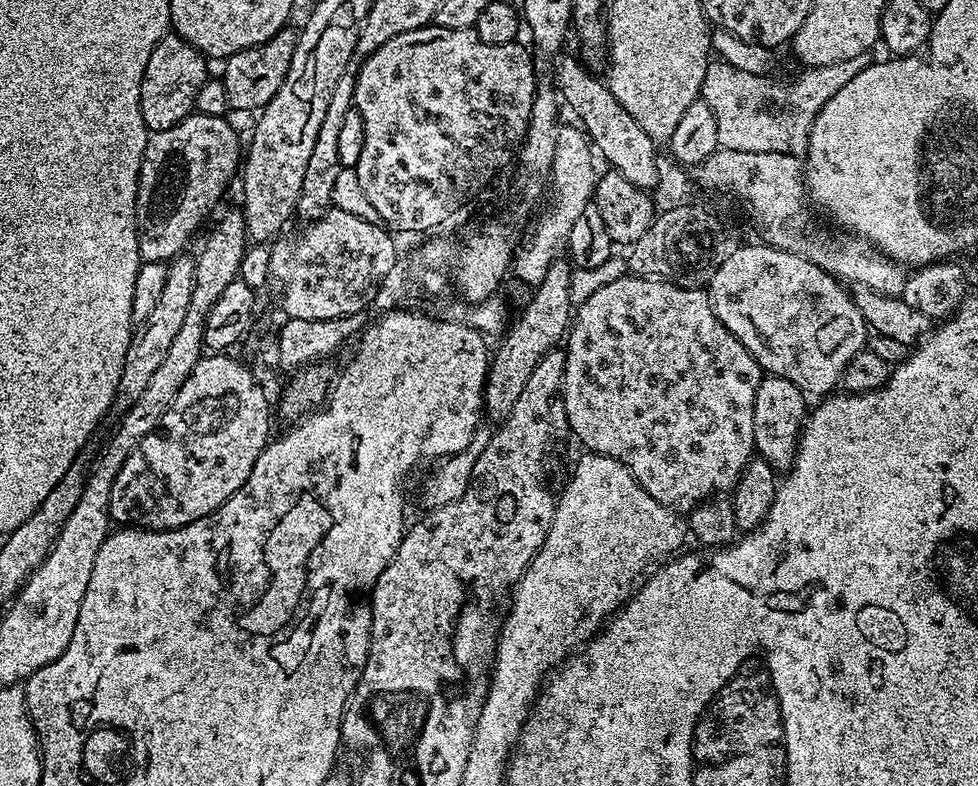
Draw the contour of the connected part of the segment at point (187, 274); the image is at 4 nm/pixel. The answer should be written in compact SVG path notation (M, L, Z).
M181 254L168 264L166 286L154 310L145 320L139 321L138 327L133 331L132 341L126 350L126 362L122 366L122 378L118 382L116 397L112 399L111 411L116 414L129 412L138 402L142 390L150 383L150 378L158 370L158 366L170 351L174 337L178 330L182 330L182 322L186 318L186 310L190 310L190 294L194 294L194 278L196 277L195 259L188 254Z

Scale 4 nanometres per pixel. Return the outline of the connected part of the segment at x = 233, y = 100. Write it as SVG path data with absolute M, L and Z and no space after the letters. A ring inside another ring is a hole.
M285 26L266 42L255 44L254 47L241 52L235 52L223 61L222 79L229 109L237 108L240 112L253 111L252 113L255 113L257 110L263 110L270 102L270 98L278 94L278 90L286 82L286 74L290 70L290 62L294 58L296 49L297 33L291 32L290 29L291 27Z

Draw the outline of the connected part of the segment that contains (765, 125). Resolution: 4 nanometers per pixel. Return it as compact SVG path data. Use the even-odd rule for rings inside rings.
M869 53L858 55L857 58L846 59L830 66L820 66L801 69L791 82L778 80L770 76L762 76L750 70L744 70L728 62L716 59L709 61L707 74L704 76L701 88L701 99L705 100L714 111L715 125L718 128L720 148L743 150L746 153L782 153L803 157L808 150L809 134L816 116L826 104L851 78L856 78L862 70L869 67L872 58ZM775 106L776 110L765 110Z

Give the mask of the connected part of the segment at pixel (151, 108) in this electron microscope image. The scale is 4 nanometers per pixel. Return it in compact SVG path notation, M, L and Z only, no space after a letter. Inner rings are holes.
M169 34L163 36L154 46L154 54L150 54L150 62L146 62L146 70L142 74L142 90L140 91L140 105L142 106L142 122L146 122L149 133L161 132L193 115L196 107L198 90L210 79L208 72L209 61L193 46L180 36Z

